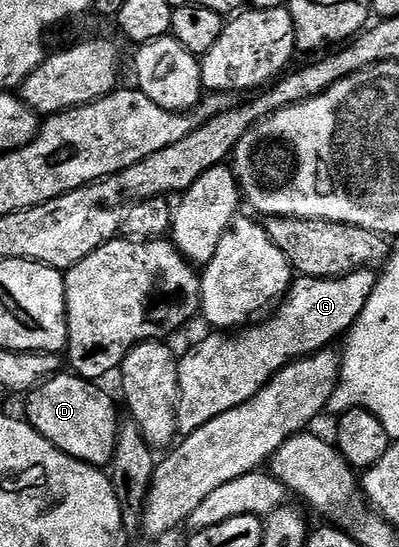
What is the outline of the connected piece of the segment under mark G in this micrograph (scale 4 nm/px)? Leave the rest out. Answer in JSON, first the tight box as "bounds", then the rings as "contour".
{"bounds":[177,268,376,434],"contour":[[[362,268],[347,276],[338,276],[328,280],[299,276],[288,288],[287,295],[278,301],[277,307],[274,309],[275,316],[268,315],[262,322],[252,323],[234,334],[211,334],[215,336],[193,345],[184,356],[178,357],[180,394],[177,413],[178,431],[183,434],[192,432],[205,426],[205,422],[213,422],[213,418],[217,418],[237,406],[247,404],[249,398],[257,395],[259,389],[264,388],[291,361],[302,360],[303,357],[312,356],[315,352],[330,349],[334,345],[331,343],[338,336],[346,337],[357,322],[358,316],[365,309],[365,304],[369,300],[370,294],[373,293],[376,279],[376,273],[369,268]]]}

